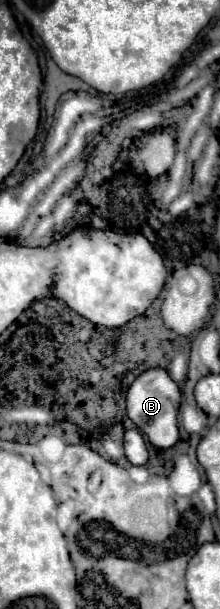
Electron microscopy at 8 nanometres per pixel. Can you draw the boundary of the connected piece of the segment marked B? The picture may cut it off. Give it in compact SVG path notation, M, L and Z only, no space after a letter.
M152 368L142 372L132 386L128 388L128 396L126 396L126 404L128 404L128 416L130 420L148 436L150 444L156 448L170 448L178 442L178 406L180 406L180 388L176 386L176 382L168 376L166 370L162 368Z

